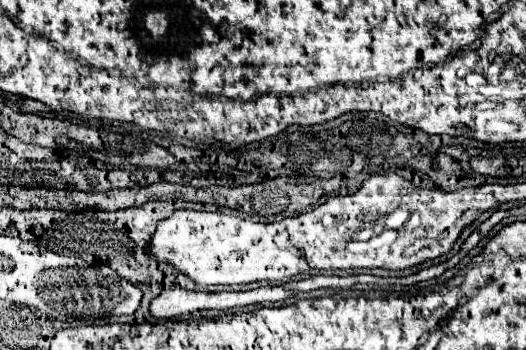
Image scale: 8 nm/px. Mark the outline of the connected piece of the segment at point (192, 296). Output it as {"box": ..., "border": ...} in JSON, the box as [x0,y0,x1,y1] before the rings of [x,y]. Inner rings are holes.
{"box":[151,283,291,319],"border":[[[193,283],[193,291],[185,291],[185,289],[169,289],[163,291],[159,297],[155,297],[151,301],[151,317],[155,319],[171,319],[171,317],[179,317],[183,313],[191,313],[199,310],[225,310],[231,307],[245,307],[258,303],[265,303],[265,301],[283,301],[287,297],[291,297],[291,289],[285,285],[281,287],[257,287],[251,288],[251,283],[247,284],[233,284],[233,285],[215,285],[215,286],[199,286]],[[251,290],[251,291],[246,291]],[[229,291],[241,291],[241,293],[229,293]],[[206,292],[220,292],[223,293],[205,293]]]}

